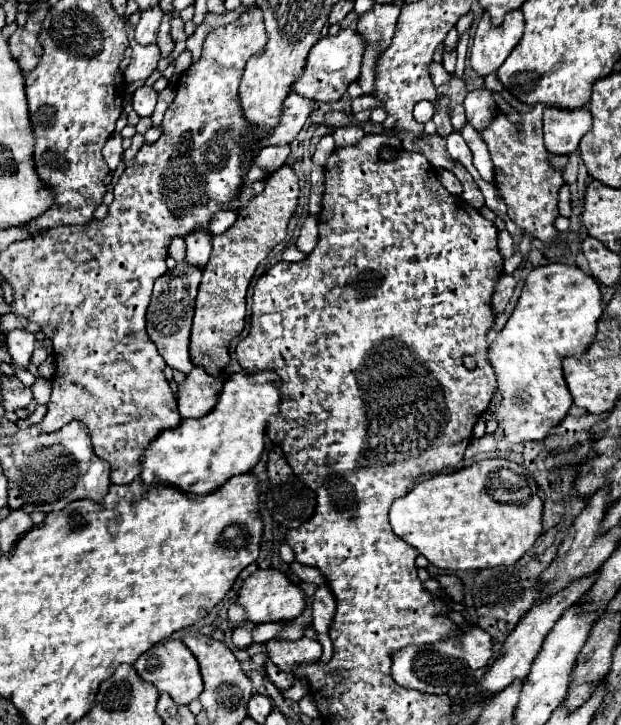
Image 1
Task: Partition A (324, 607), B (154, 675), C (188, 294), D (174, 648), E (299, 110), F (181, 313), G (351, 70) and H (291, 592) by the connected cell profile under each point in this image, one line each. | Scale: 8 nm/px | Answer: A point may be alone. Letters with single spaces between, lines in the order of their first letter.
A
B D
C F
E
G
H

